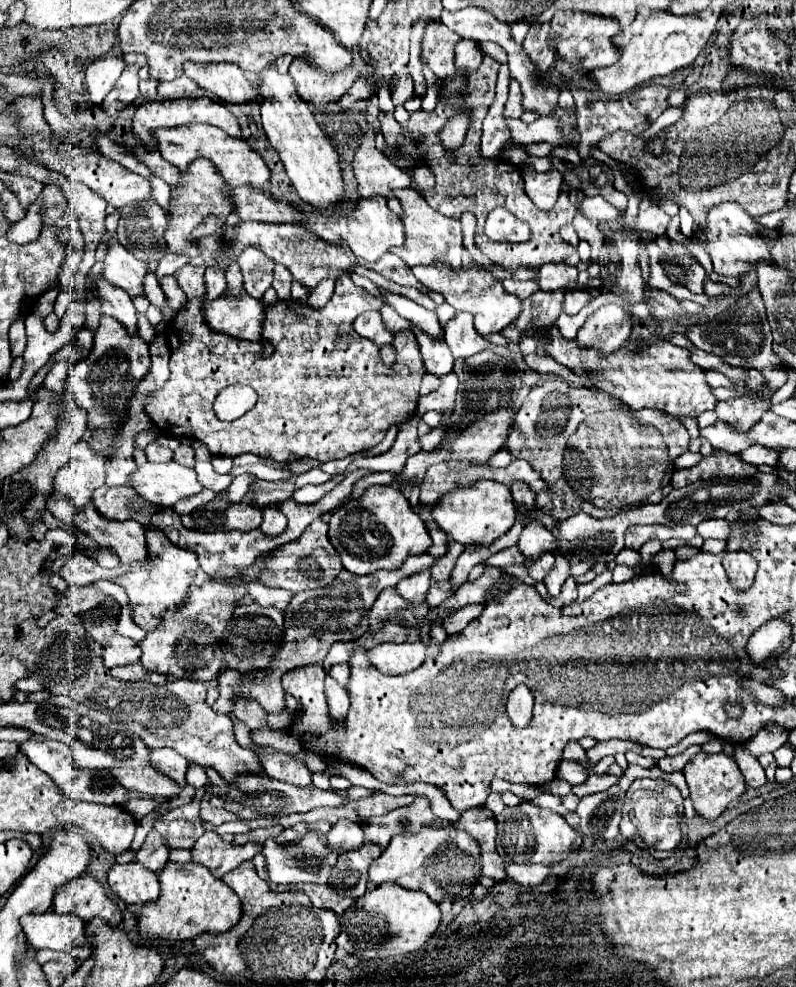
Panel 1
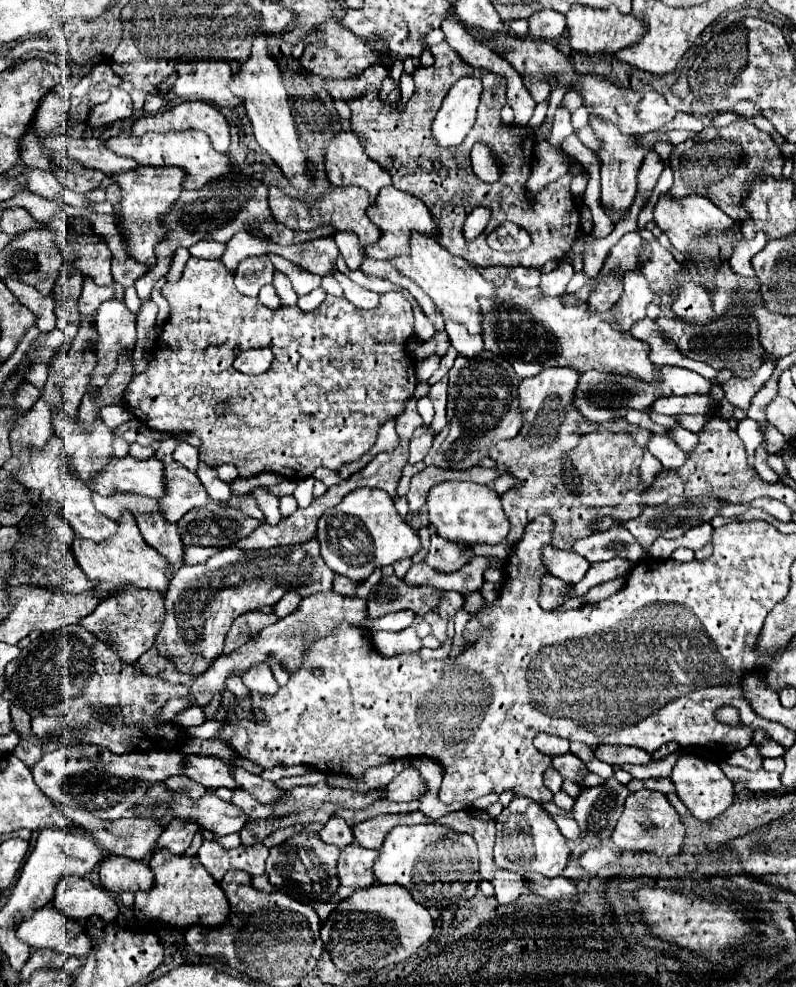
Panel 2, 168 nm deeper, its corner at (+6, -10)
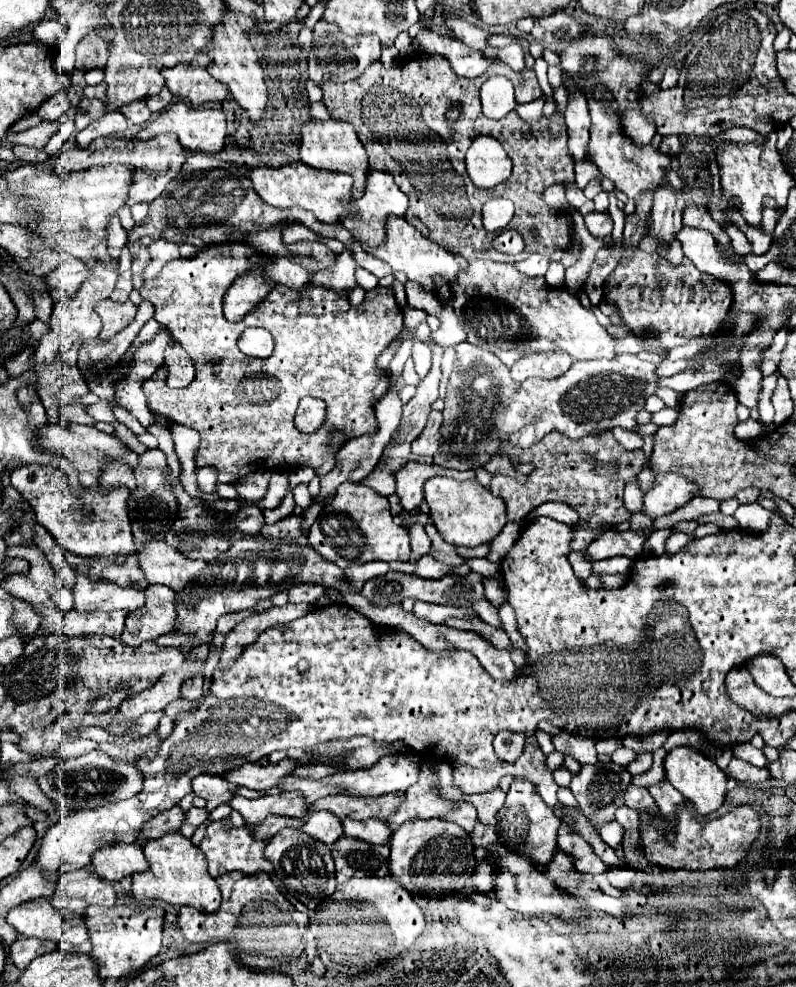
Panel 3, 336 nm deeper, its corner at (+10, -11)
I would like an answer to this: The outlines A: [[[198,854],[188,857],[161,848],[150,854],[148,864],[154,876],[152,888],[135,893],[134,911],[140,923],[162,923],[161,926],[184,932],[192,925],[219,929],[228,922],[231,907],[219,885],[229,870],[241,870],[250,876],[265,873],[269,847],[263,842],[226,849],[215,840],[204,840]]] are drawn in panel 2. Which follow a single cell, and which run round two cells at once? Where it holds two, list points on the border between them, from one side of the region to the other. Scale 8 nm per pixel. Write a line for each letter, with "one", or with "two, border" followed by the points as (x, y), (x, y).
A: two, border (195, 856), (207, 872), (218, 882)

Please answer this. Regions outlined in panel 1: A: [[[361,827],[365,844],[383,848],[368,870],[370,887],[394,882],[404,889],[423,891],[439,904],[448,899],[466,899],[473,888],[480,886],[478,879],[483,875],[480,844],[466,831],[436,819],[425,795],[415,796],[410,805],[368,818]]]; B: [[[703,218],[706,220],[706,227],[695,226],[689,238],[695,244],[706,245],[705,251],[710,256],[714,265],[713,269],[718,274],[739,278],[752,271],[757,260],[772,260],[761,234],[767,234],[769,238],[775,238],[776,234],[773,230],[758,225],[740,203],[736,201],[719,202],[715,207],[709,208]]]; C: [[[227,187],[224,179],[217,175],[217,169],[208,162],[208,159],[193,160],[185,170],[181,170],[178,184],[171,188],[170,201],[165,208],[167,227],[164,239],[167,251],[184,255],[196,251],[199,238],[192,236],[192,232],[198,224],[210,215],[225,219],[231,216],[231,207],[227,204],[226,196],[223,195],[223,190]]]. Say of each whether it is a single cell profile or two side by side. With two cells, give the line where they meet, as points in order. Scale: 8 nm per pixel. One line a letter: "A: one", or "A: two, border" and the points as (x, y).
A: two, border (447, 823), (436, 827), (425, 823), (416, 831), (398, 831), (383, 848)
B: one
C: one

